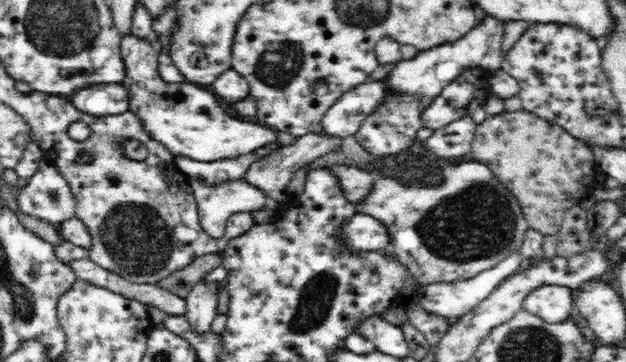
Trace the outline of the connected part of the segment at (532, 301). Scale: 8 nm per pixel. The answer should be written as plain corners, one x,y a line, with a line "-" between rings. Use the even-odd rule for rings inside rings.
542,285
541,287
531,290
531,293
525,297
521,309
529,313
537,314
546,322
562,322
571,317
573,313
573,290
563,285

